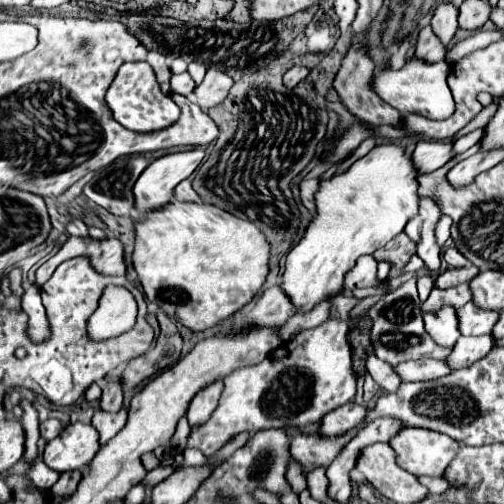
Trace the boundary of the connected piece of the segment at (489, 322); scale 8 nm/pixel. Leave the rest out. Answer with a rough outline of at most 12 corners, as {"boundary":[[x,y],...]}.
{"boundary":[[473,302],[457,308],[463,336],[489,334],[499,320],[495,310]]}

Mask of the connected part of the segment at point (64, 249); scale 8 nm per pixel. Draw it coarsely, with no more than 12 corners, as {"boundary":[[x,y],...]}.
{"boundary":[[69,236],[37,268],[43,286],[61,262],[87,256],[99,274],[123,276],[125,248],[117,238]]}

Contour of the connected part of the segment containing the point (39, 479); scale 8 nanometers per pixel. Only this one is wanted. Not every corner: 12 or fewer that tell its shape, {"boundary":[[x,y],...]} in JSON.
{"boundary":[[43,460],[33,464],[29,476],[41,490],[59,480],[55,470],[47,468]]}

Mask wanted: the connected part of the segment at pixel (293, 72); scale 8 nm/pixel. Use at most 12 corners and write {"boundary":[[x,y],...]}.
{"boundary":[[293,66],[287,70],[283,84],[293,88],[309,74],[305,66]]}

